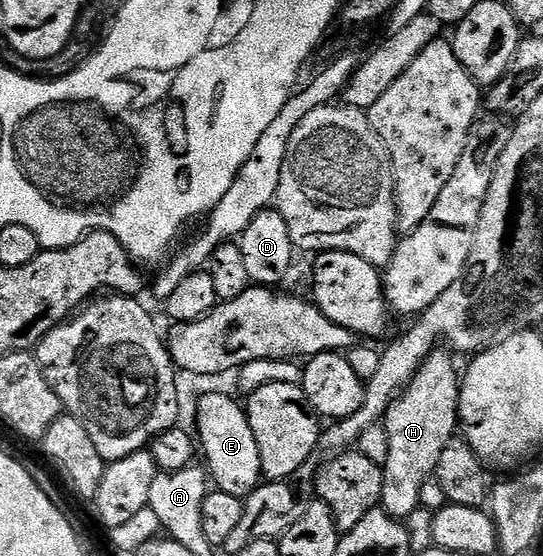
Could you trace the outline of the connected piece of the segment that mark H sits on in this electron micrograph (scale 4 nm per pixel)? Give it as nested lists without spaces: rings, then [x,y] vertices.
[[[447,348],[433,349],[383,419],[386,435],[390,435],[390,452],[382,467],[384,478],[379,508],[391,517],[405,519],[420,508],[422,487],[433,480],[442,451],[457,436],[462,377],[459,372],[456,374],[455,359]]]

